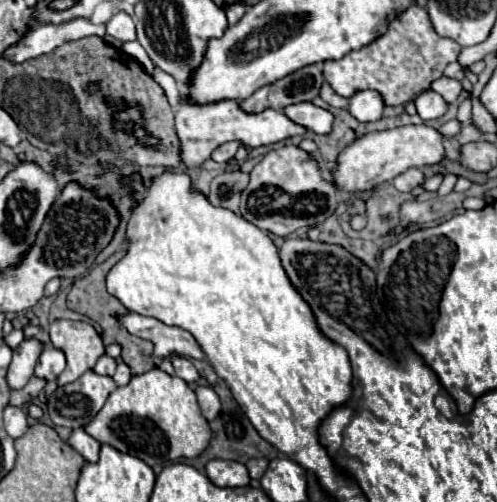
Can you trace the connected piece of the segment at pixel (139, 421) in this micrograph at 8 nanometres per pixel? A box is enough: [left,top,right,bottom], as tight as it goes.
[84,368,212,466]

